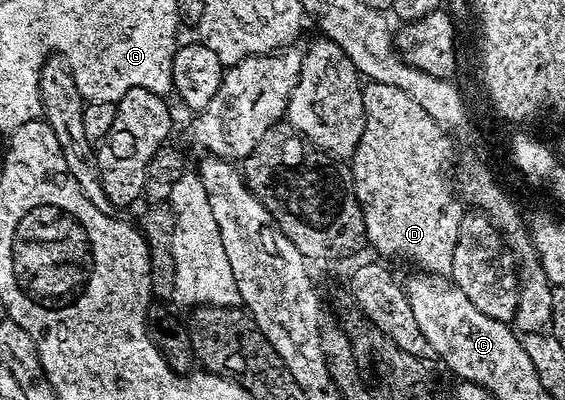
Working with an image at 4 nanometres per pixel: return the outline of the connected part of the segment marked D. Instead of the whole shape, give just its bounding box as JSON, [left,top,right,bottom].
[348,86,464,274]

